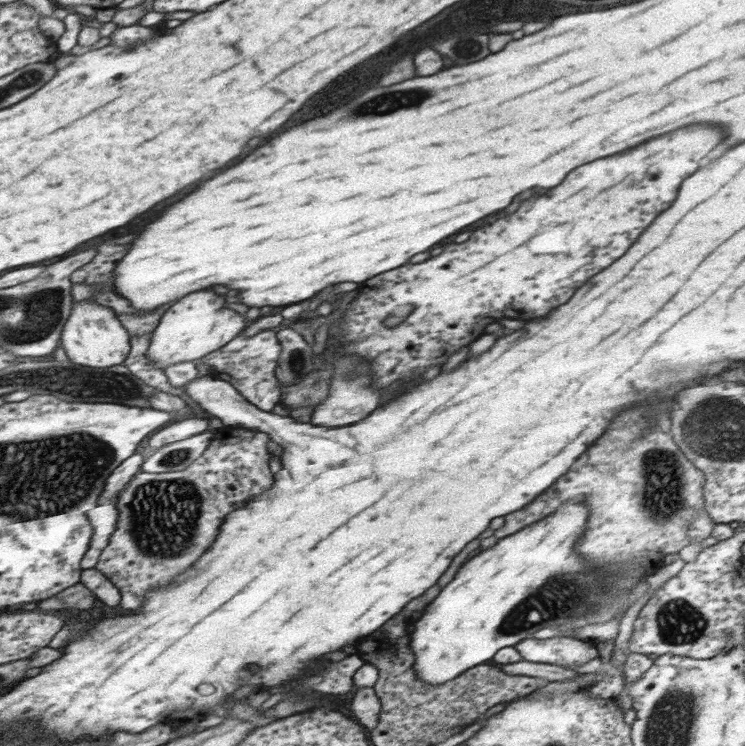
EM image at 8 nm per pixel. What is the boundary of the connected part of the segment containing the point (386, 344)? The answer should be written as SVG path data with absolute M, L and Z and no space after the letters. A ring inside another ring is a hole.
M683 126L681 130L673 130L671 134L661 134L661 138L653 138L653 142L645 142L645 146L633 146L633 150L625 150L625 154L621 156L613 154L605 160L593 160L573 170L573 174L569 174L569 178L565 178L561 186L547 190L541 198L531 196L527 200L527 222L523 204L517 212L511 214L511 220L509 216L497 220L497 238L493 236L493 224L487 224L477 228L477 232L473 230L469 240L461 242L461 246L449 244L443 248L441 254L425 262L411 266L405 264L397 270L389 270L389 274L381 274L377 278L369 278L369 282L361 282L357 288L357 300L351 302L341 322L341 328L345 330L341 338L343 352L363 356L363 361L369 365L373 373L369 385L383 388L391 382L397 382L397 376L399 380L411 380L419 376L429 364L443 362L447 354L453 354L457 348L475 340L481 334L481 330L489 324L489 312L493 320L499 320L503 316L525 320L527 308L529 318L545 316L551 308L567 302L573 290L579 288L587 278L591 278L599 270L607 268L613 260L617 260L629 248L629 244L633 244L635 238L653 222L653 218L671 206L671 202L677 196L681 180L693 174L699 166L699 160L723 138L725 134L719 126ZM409 302L413 306L411 314L407 314L399 326L385 328L383 318L397 314L397 310L401 306L407 306Z

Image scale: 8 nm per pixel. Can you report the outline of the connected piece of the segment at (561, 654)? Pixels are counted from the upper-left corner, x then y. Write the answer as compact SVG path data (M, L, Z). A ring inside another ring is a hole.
M533 637L514 645L522 660L552 665L579 666L599 658L593 643L573 637L551 637L538 640Z

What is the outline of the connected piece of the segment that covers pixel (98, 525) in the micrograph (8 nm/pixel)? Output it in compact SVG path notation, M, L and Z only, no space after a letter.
M107 502L107 504L96 506L88 512L95 534L93 534L92 545L89 546L88 553L85 554L82 561L84 569L95 568L103 551L109 546L111 536L117 530L120 514L119 509L115 506L115 502Z

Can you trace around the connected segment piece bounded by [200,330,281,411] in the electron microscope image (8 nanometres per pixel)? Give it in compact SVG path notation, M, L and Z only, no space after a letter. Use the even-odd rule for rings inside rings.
M263 330L257 332L251 338L235 338L233 342L229 342L223 349L216 350L215 353L208 354L207 357L200 361L210 365L214 378L227 380L233 384L237 390L241 390L243 398L249 398L249 402L253 402L259 410L270 411L279 396L277 390L277 382L273 382L273 362L277 362L281 354L279 342L273 336L273 330Z

